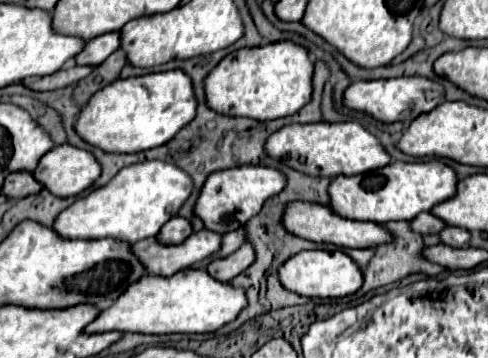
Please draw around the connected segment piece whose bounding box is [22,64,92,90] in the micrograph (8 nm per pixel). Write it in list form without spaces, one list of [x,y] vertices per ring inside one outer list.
[[[70,64],[70,66],[58,70],[56,74],[50,74],[50,76],[24,78],[22,84],[30,90],[58,90],[58,88],[66,88],[70,84],[78,84],[80,78],[84,78],[86,74],[92,74],[92,66]]]

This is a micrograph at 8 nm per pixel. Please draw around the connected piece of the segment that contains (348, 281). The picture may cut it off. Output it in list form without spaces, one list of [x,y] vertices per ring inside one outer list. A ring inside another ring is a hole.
[[[304,250],[292,256],[284,266],[280,266],[278,272],[280,272],[280,282],[288,290],[308,298],[344,298],[360,290],[364,284],[362,268],[342,250],[334,250],[334,252]]]

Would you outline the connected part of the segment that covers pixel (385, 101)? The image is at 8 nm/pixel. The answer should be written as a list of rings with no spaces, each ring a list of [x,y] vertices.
[[[402,76],[390,80],[358,80],[348,86],[344,92],[344,104],[354,110],[368,112],[382,122],[400,122],[406,120],[406,114],[412,112],[412,118],[434,110],[446,100],[446,90],[440,82],[428,80],[424,76]]]

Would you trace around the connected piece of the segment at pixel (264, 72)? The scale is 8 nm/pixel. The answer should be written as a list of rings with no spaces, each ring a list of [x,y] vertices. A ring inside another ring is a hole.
[[[290,40],[242,48],[228,54],[204,80],[208,106],[228,116],[246,116],[260,122],[296,114],[312,100],[314,62],[308,50]]]

